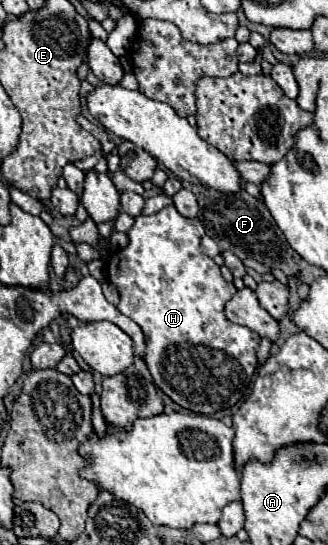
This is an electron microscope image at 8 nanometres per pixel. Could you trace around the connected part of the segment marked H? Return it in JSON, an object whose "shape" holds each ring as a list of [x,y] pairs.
{"shape":[[[167,206],[151,216],[137,216],[133,228],[127,232],[129,244],[121,252],[113,254],[107,262],[107,280],[119,288],[119,310],[135,320],[147,342],[145,364],[155,380],[155,384],[181,408],[187,408],[197,414],[215,414],[219,410],[235,406],[255,370],[257,370],[257,346],[259,334],[233,324],[225,316],[225,302],[233,298],[237,288],[223,280],[219,266],[201,252],[199,242],[205,234],[205,228],[199,220],[189,220],[181,216],[173,206]]]}

